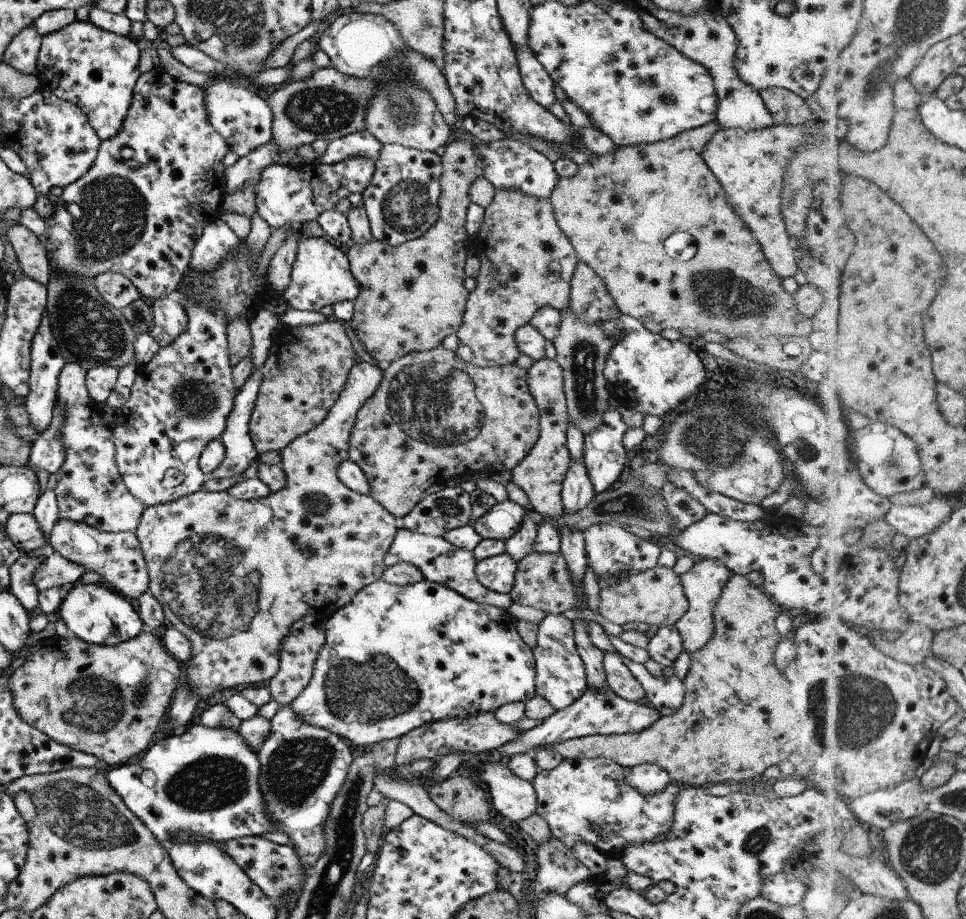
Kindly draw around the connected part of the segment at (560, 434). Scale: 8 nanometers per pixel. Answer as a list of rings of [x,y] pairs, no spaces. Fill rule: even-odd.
[[[554,359],[533,361],[526,370],[526,385],[537,407],[538,435],[535,444],[510,471],[510,480],[517,484],[529,500],[528,509],[538,519],[555,520],[562,513],[562,480],[570,465],[570,454],[566,447],[568,414],[562,389],[562,370]]]

